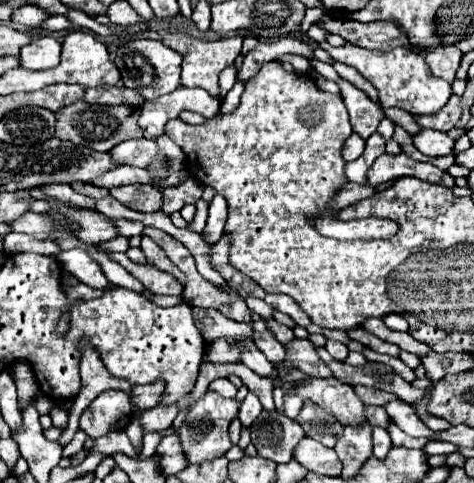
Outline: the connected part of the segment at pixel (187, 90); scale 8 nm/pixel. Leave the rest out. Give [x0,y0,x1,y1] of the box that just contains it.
[139,87,219,139]

